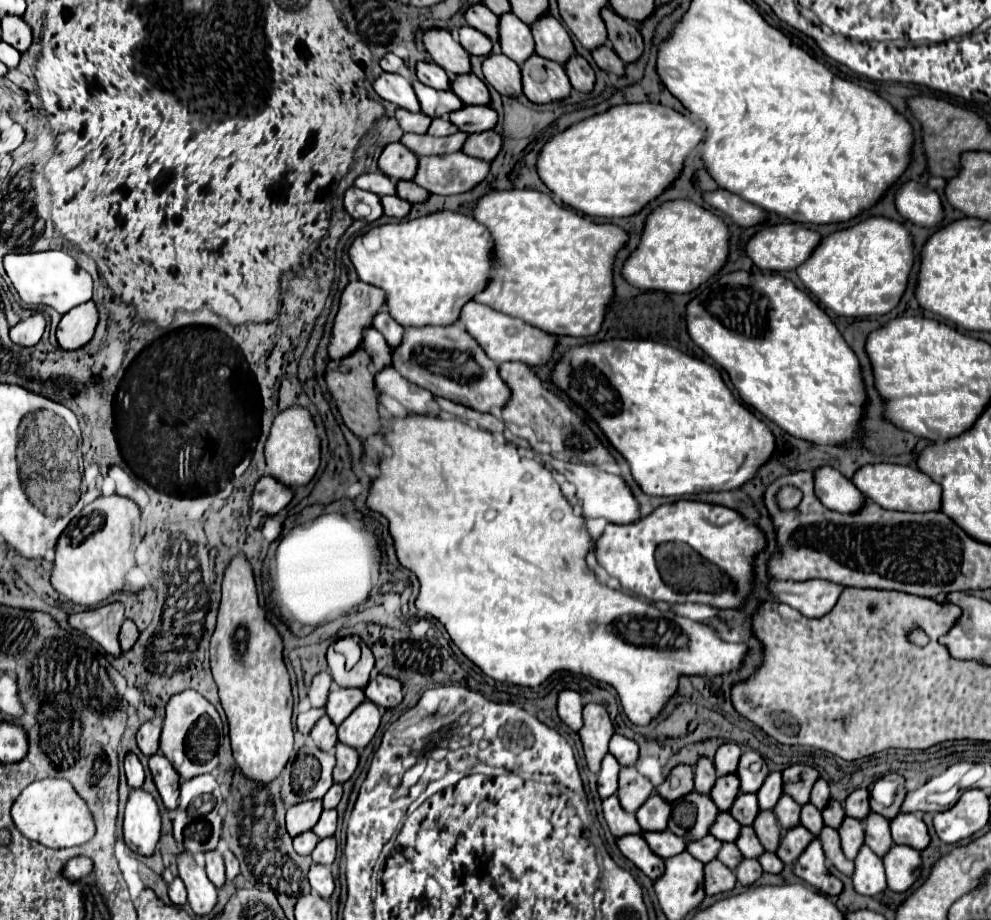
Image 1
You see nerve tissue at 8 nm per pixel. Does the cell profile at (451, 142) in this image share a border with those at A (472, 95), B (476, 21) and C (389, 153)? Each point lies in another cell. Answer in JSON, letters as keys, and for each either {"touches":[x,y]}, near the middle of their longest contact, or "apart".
{"A":"apart","B":"apart","C":{"touches":[410,148]}}

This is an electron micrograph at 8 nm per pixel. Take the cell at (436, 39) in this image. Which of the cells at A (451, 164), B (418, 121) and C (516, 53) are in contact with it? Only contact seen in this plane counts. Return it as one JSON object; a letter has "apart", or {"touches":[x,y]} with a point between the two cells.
{"A":"apart","B":"apart","C":"apart"}

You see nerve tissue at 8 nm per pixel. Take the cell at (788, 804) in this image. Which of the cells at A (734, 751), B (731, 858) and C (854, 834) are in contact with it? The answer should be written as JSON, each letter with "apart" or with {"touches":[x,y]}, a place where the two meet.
{"A":"apart","B":"apart","C":"apart"}

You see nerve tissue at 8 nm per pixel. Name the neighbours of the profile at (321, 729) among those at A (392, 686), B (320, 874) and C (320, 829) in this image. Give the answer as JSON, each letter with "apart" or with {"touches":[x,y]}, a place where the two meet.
{"A":"apart","B":"apart","C":"apart"}

